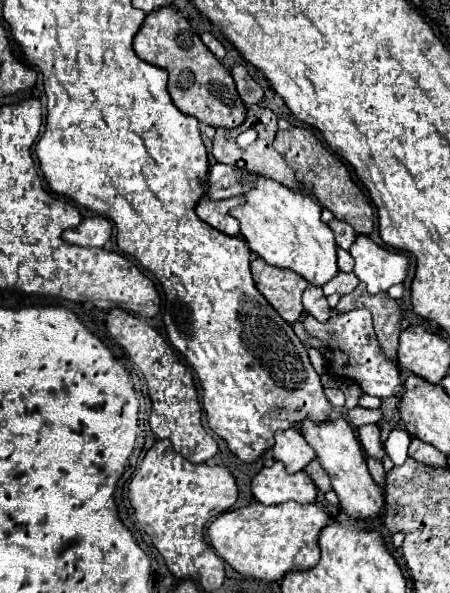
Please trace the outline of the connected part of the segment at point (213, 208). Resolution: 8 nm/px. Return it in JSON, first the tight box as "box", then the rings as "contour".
{"box":[197,196,243,236],"contour":[[[237,196],[237,198],[227,198],[227,200],[201,200],[197,204],[197,216],[207,222],[209,226],[213,226],[215,230],[227,234],[227,236],[237,236],[239,232],[239,226],[237,226],[237,220],[229,214],[231,208],[243,204],[243,196]]]}

